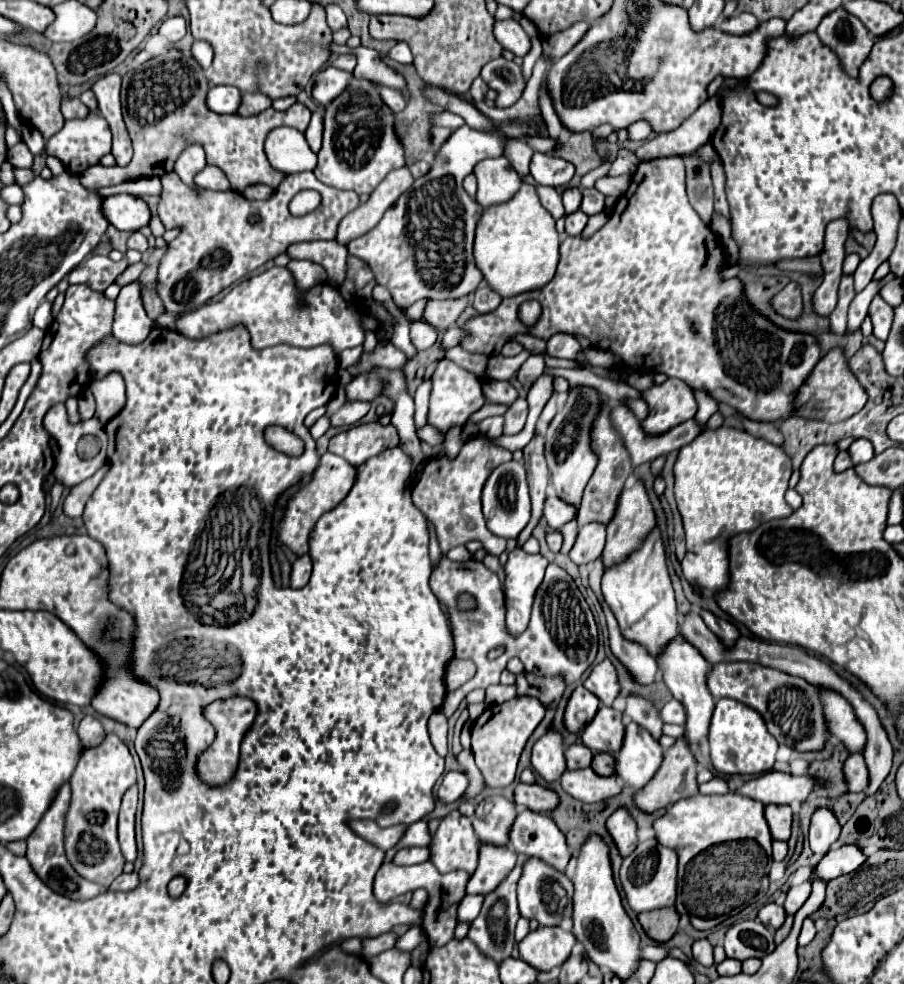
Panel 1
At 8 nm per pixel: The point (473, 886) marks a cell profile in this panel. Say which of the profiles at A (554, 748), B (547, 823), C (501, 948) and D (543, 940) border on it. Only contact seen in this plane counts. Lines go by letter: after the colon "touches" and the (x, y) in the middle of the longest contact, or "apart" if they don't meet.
A: apart
B: touches (514, 850)
C: touches (504, 877)
D: apart

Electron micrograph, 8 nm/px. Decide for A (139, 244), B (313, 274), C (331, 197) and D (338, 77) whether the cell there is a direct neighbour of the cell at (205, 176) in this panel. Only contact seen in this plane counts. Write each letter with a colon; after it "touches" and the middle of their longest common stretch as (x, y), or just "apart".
A: apart
B: apart
C: touches (211, 189)
D: apart

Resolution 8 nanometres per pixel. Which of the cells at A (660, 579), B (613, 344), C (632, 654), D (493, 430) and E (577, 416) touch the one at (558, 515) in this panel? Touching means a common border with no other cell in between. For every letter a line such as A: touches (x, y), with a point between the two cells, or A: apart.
A: apart
B: apart
C: apart
D: apart
E: touches (564, 501)

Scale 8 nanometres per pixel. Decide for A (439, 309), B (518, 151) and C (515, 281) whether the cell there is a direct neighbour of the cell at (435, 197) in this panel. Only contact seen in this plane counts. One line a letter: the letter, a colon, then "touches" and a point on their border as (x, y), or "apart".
A: touches (451, 298)
B: touches (509, 140)
C: touches (472, 248)

